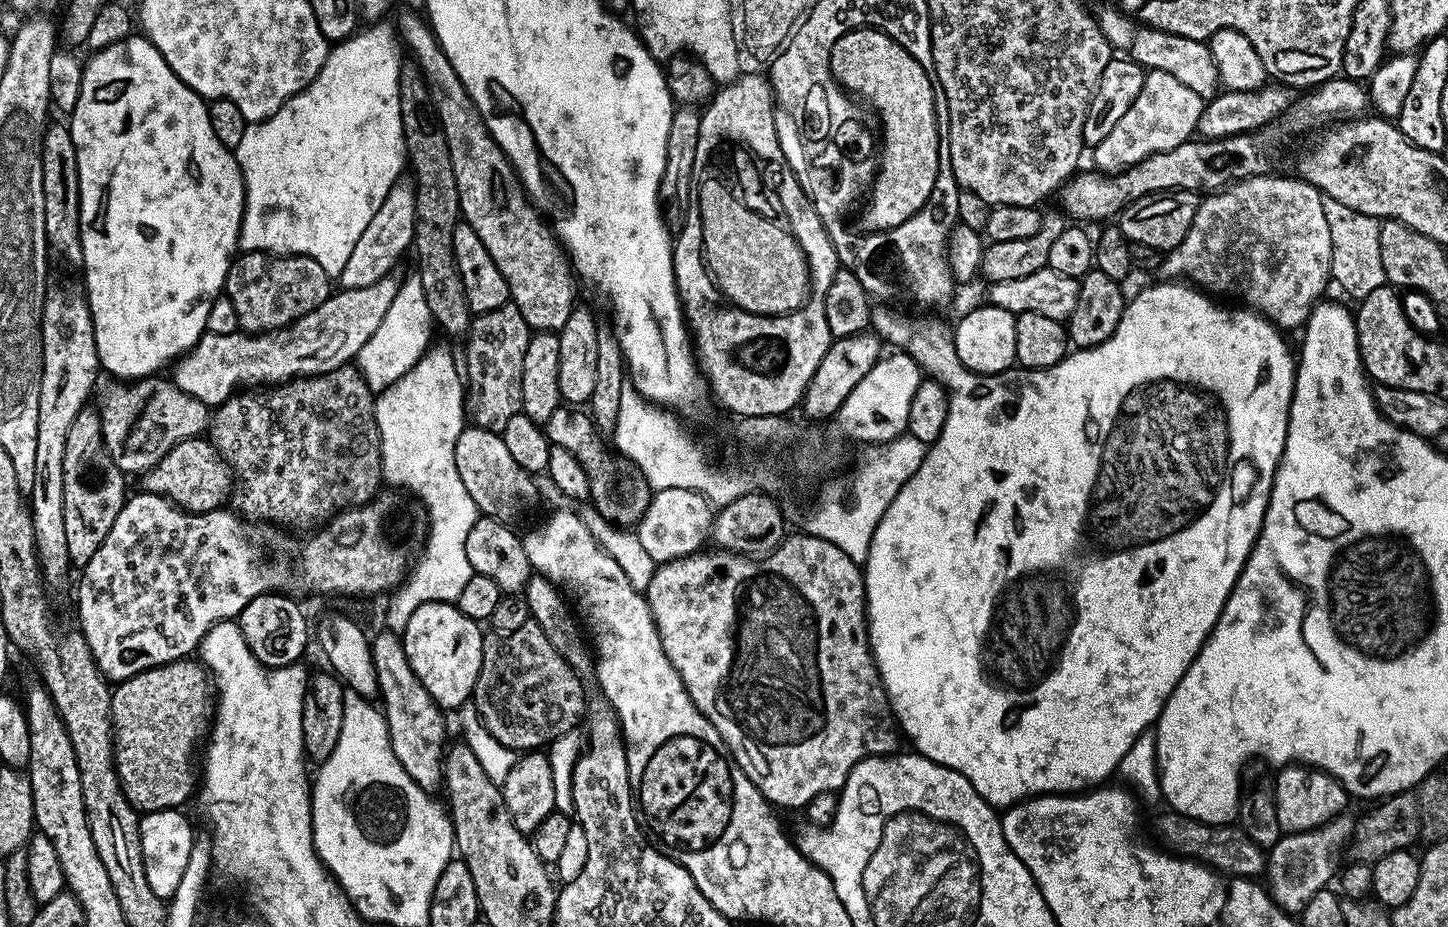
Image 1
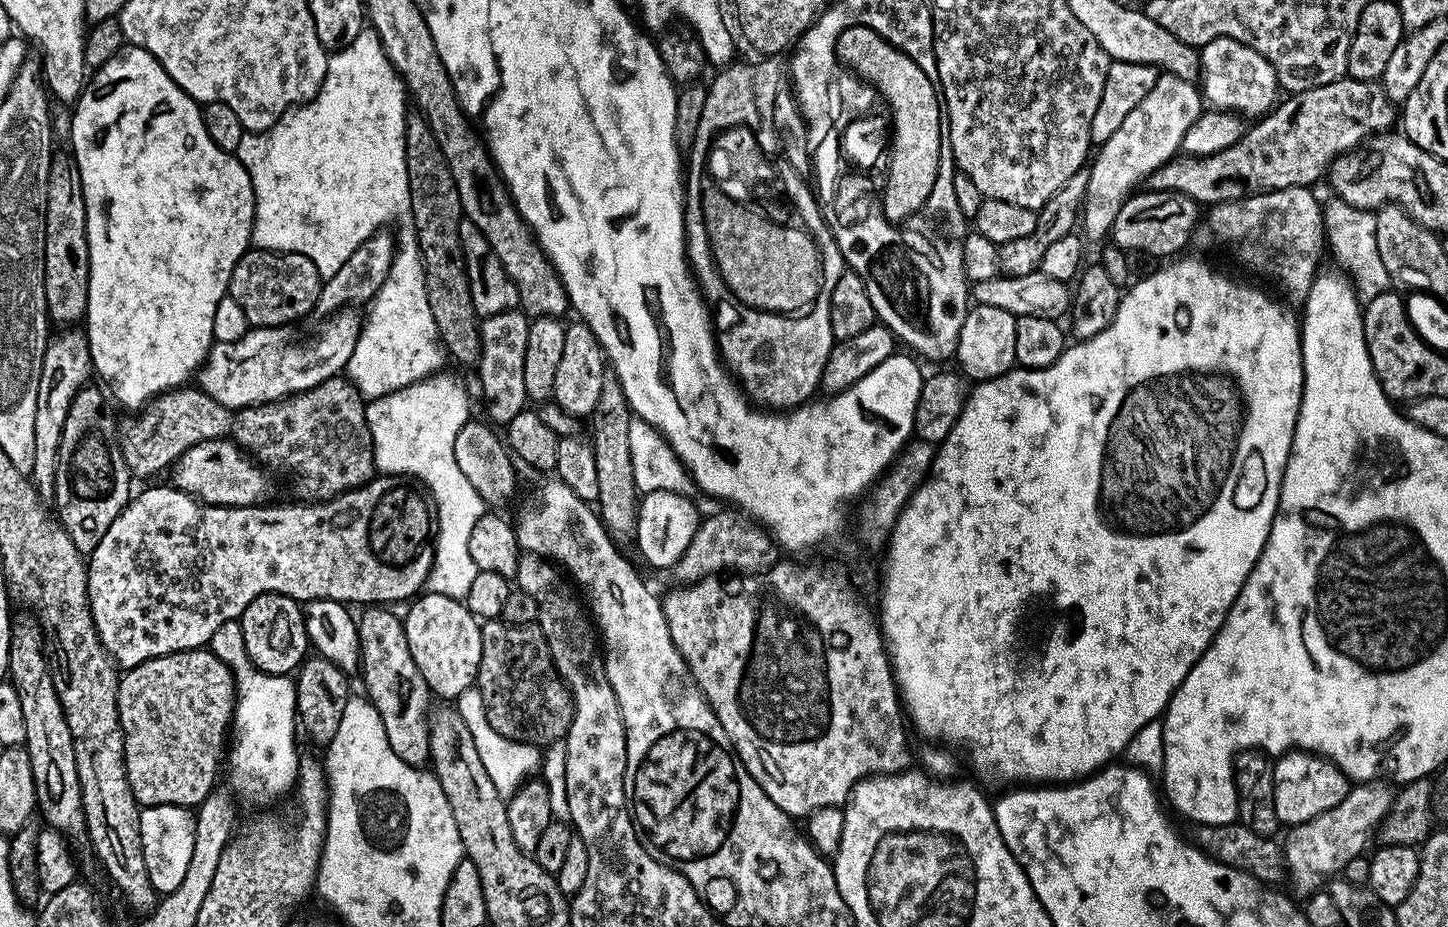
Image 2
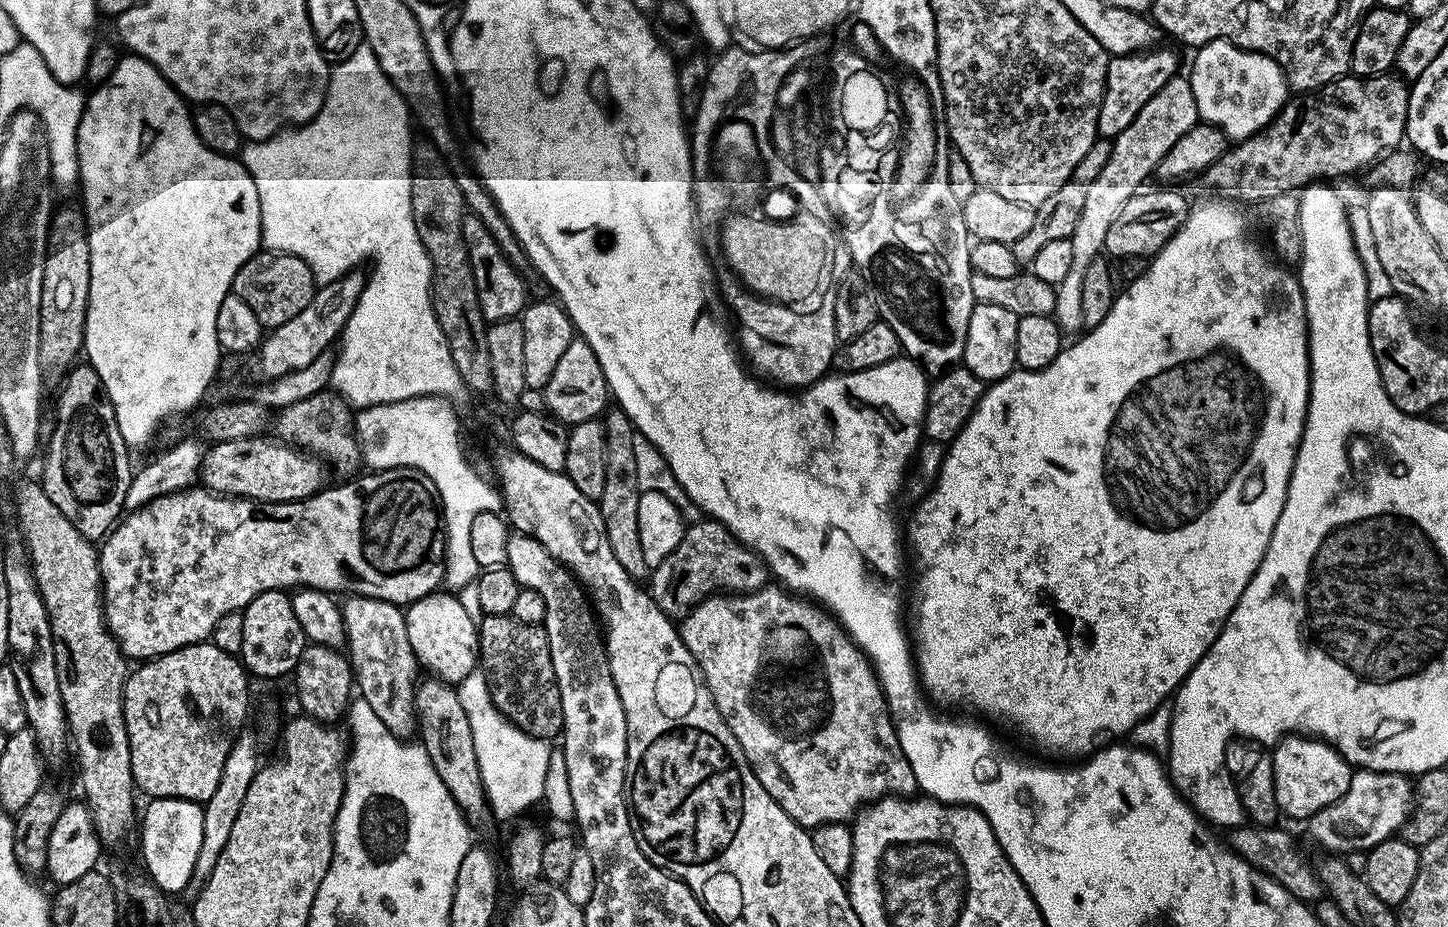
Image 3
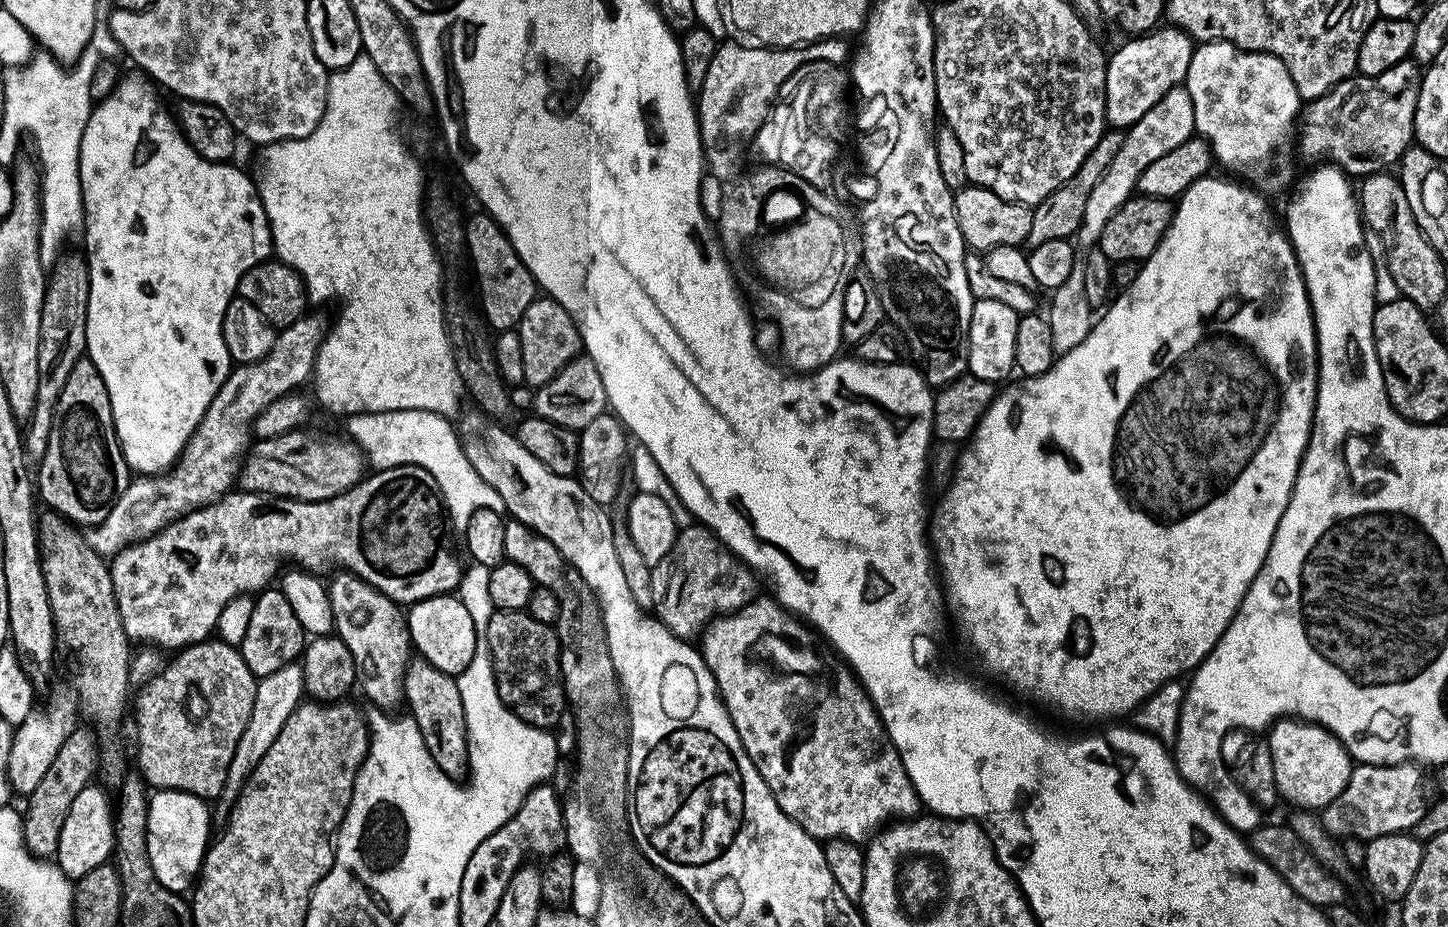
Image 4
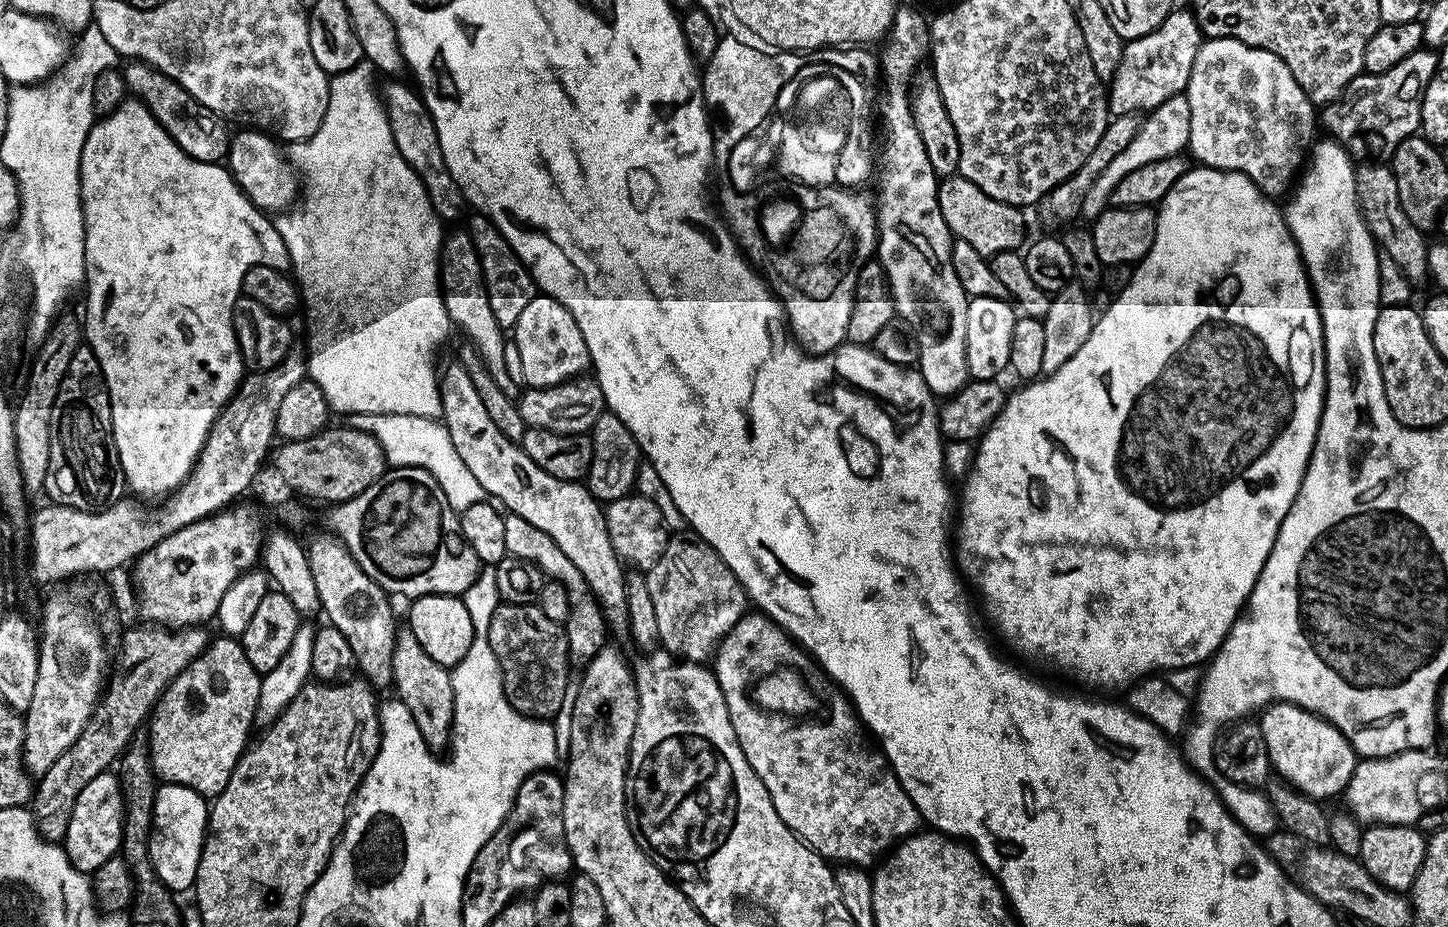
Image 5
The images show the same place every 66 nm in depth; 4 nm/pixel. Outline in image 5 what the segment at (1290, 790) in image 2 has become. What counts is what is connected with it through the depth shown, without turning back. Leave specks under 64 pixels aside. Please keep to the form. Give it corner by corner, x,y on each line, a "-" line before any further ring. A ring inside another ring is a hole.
1273,702
1263,709
1258,723
1262,730
1262,738
1266,738
1266,750
1272,763
1275,773
1283,781
1291,784
1300,792
1305,792
1314,800
1328,802
1331,796
1338,797
1345,791
1351,776
1355,772
1358,757
1356,751
1350,746
1350,742
1337,728
1328,720
1317,716
1315,712
1307,712
1304,708
1299,708
1297,704
1286,704
1283,702

